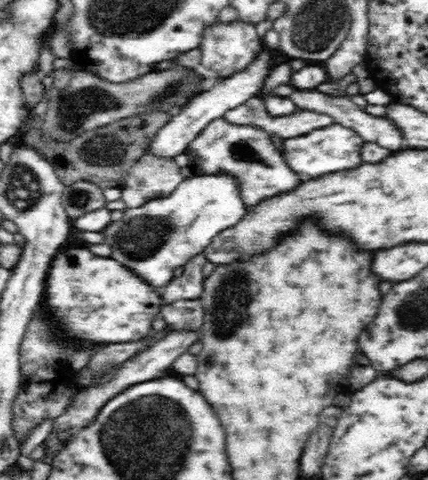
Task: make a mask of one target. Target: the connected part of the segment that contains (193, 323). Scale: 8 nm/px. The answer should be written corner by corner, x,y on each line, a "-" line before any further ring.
181,300
175,304
163,306
161,314
173,328
183,328
183,330
199,328
205,318
201,300

